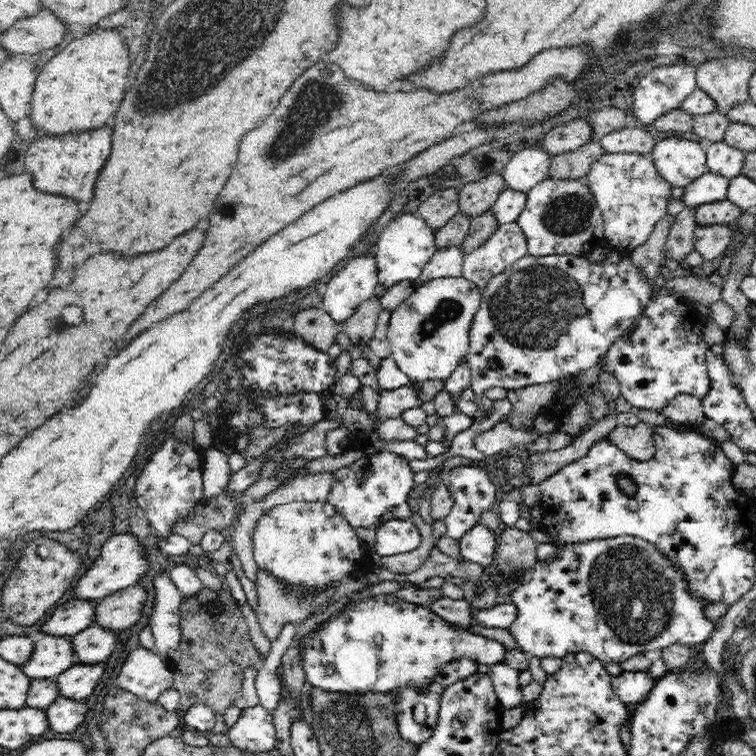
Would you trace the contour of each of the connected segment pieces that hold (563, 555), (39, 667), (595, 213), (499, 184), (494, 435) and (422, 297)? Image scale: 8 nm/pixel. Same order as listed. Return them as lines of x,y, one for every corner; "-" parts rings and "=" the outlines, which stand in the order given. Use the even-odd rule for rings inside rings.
622,535
609,539
565,544
552,559
536,561
526,580
526,588
506,597
516,605
518,616
508,630
518,648
529,658
563,657
572,652
588,652
603,663
620,664
636,654
654,656
671,644
698,648
713,634
714,624
704,615
707,604
686,590
682,571
644,539
=
45,634
34,644
30,660
20,665
26,677
34,679
55,680
74,664
74,649
71,637
=
551,178
539,182
527,193
526,206
517,219
527,240
530,256
586,256
594,242
604,237
604,220
596,200
584,179
=
500,172
465,184
459,190
459,212
471,218
489,212
504,188
505,182
=
506,419
495,424
491,429
474,437
475,448
483,452
487,459
492,460
500,453
511,452
516,446
534,442
539,437
538,431
516,430
=
464,277
435,278
418,284
414,292
391,312
387,335
392,346
391,357
410,382
448,380
460,362
466,361
464,358
467,358
469,351
469,331
481,305
481,293
482,290
474,282

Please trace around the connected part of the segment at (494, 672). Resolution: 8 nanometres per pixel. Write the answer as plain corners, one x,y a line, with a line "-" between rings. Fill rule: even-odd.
502,662
490,665
487,673
494,686
497,700
503,709
512,709
523,703
523,687
520,685
519,671

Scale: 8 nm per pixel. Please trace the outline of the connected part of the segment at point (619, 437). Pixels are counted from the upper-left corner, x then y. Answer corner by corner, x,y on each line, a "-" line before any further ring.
645,422
634,426
617,425
606,438
634,460
645,461
654,456
653,427

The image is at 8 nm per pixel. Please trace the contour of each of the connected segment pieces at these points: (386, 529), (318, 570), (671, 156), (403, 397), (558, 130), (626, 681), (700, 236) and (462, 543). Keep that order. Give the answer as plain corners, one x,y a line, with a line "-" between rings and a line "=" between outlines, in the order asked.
410,518
387,520
376,528
375,536
371,547
381,557
404,554
420,546
420,532
=
300,501
274,506
258,519
253,532
253,555
259,568
271,572
281,582
299,588
299,592
312,592
346,583
353,576
356,564
364,561
366,551
356,535
356,529
330,503
=
664,135
650,153
660,175
678,188
688,186
709,171
706,153
696,141
=
410,384
389,391
380,392
379,405
375,414
379,417
378,423
387,418
401,416
402,412
409,408
420,407
418,387
=
584,117
552,127
546,134
542,134
543,148
550,155
570,152
580,148
591,141
592,129
590,123
=
648,670
642,672
625,672
611,677
613,693
626,706
642,703
654,689
656,679
650,676
=
728,225
698,226
694,236
694,250
710,262
720,257
730,246
734,232
=
479,523
468,529
466,534
457,540
461,559
481,564
484,567
494,564
497,536
498,532

